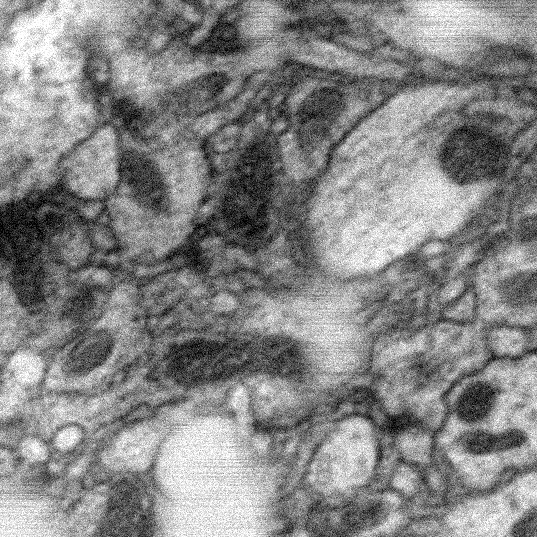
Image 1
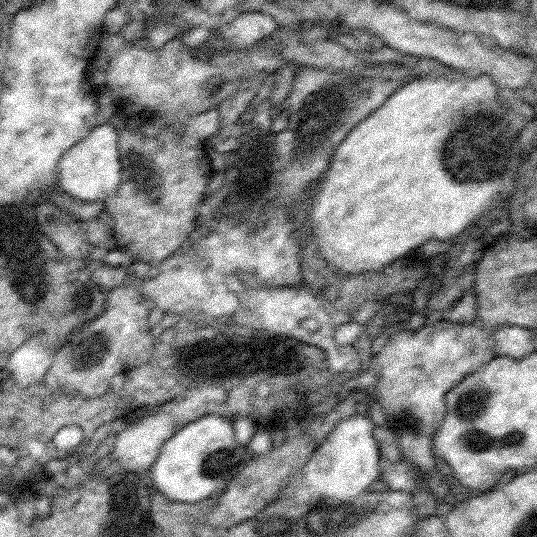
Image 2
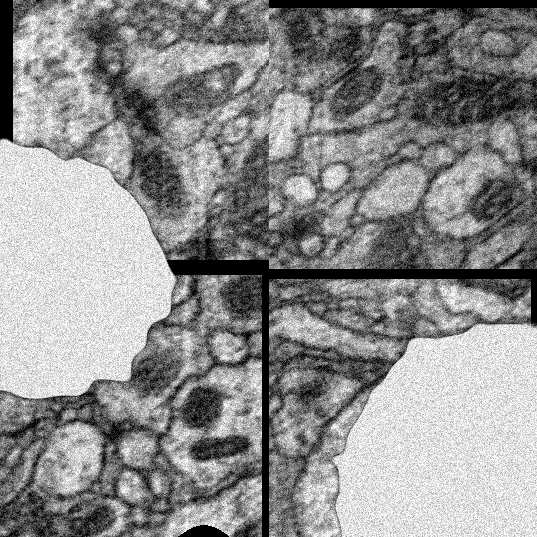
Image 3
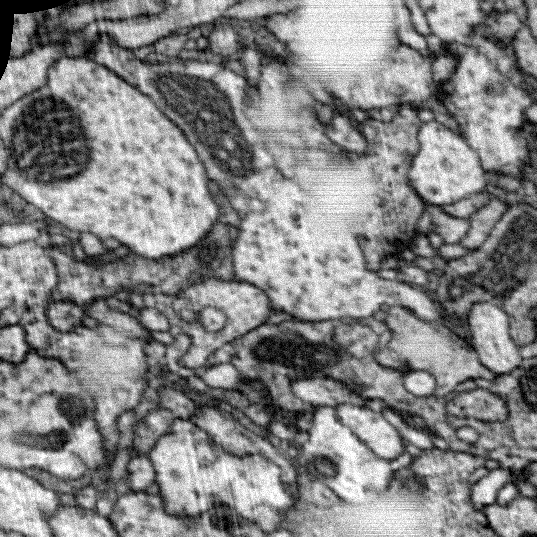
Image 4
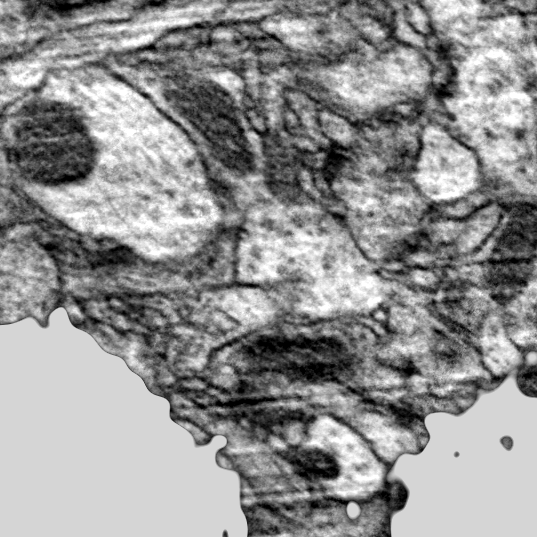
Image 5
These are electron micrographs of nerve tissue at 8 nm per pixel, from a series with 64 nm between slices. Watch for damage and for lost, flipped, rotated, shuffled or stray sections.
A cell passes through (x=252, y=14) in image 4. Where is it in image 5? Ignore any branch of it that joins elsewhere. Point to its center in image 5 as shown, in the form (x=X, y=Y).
(x=251, y=6)

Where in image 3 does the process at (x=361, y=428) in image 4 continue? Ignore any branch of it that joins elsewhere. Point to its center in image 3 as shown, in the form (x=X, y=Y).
(x=396, y=193)

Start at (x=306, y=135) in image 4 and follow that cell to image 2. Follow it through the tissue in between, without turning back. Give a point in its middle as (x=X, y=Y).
(x=229, y=110)

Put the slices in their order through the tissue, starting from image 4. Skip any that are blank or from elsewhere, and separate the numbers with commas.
4, 5, 2, 1, 3

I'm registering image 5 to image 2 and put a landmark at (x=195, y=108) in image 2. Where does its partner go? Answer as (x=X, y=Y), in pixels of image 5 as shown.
(x=341, y=108)

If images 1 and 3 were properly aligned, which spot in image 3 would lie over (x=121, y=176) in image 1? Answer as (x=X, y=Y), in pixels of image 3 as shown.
(x=134, y=167)

